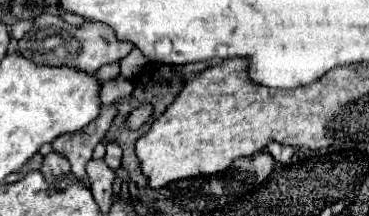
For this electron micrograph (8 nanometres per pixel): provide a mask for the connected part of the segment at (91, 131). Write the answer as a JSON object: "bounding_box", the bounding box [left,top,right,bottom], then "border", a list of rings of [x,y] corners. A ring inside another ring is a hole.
{"bounding_box":[53,106,117,186],"border":[[[103,106],[99,118],[91,122],[85,130],[75,132],[75,134],[63,134],[53,142],[53,150],[63,154],[71,162],[71,174],[77,176],[85,186],[89,186],[89,178],[85,174],[85,164],[91,160],[93,148],[105,140],[105,134],[117,114],[117,108]]]}

